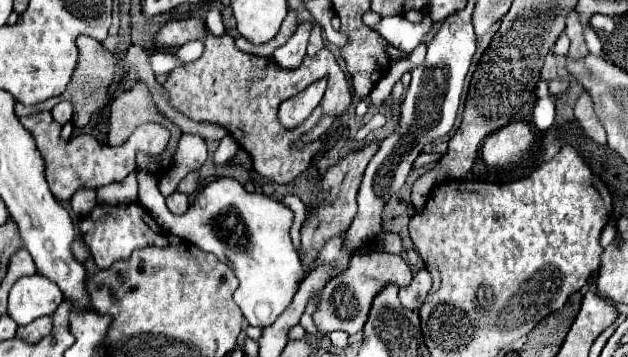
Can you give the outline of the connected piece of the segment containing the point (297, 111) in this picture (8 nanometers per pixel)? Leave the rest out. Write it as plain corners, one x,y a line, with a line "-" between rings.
316,81
310,87
306,87
302,93
298,93
296,97
286,99
280,105
280,121
282,121
282,125
284,127
294,127
294,125
302,123
312,113
312,109
320,103
322,93
324,93
324,83

